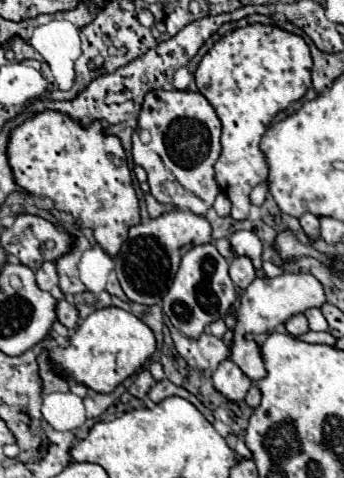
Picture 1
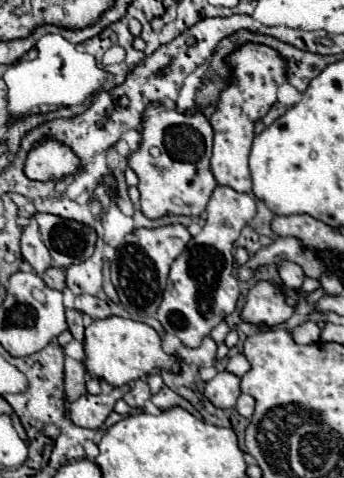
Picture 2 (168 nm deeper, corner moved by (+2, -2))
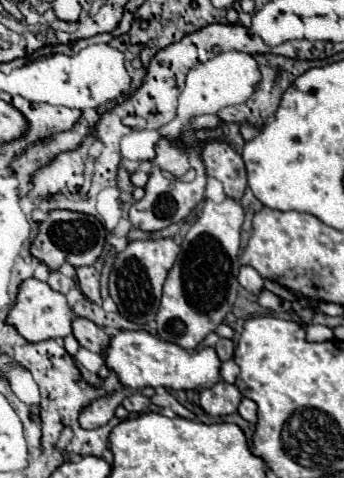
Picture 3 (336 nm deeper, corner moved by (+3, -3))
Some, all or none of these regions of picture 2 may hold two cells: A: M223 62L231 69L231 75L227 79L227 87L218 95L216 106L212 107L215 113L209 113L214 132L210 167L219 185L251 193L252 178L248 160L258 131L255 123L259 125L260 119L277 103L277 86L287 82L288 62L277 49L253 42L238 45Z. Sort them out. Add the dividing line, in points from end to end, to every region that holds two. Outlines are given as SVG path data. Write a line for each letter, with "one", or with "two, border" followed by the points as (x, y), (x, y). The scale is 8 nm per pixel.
A: one

